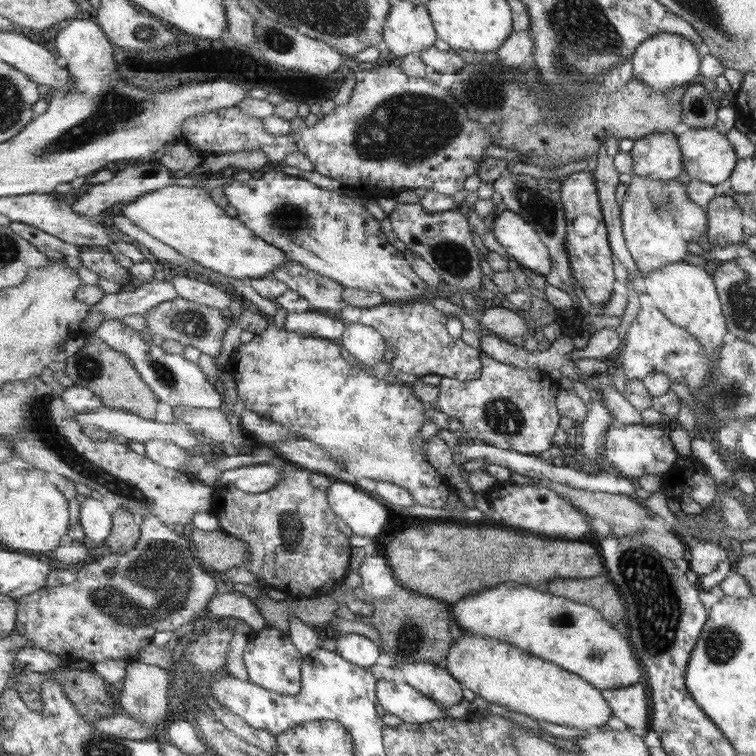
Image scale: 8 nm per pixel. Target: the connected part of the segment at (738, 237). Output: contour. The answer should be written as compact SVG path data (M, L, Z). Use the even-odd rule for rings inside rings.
M723 194L711 200L707 207L709 224L706 232L710 248L740 244L745 230L743 211L733 198Z

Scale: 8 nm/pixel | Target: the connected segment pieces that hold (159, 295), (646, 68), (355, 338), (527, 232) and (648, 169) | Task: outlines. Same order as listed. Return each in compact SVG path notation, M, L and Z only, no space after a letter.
M168 278L162 282L155 280L150 284L145 283L133 291L105 293L105 296L90 310L100 312L105 320L121 320L123 316L131 314L145 314L150 308L175 298L177 290Z
M663 32L648 38L632 58L634 78L652 86L657 92L667 92L678 86L688 86L699 76L702 57L697 52L697 45L678 34Z
M346 323L346 331L339 343L364 366L375 366L385 360L388 344L383 335L372 326Z
M505 209L495 220L494 233L514 261L531 272L551 274L554 262L550 250L539 232L522 215Z
M665 132L634 141L630 154L635 173L655 180L673 180L685 170L678 133Z

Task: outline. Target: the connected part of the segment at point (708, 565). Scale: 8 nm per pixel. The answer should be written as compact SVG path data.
M697 541L696 545L690 549L690 554L692 559L689 561L689 572L694 577L715 572L719 564L730 557L730 552L717 543L701 541Z

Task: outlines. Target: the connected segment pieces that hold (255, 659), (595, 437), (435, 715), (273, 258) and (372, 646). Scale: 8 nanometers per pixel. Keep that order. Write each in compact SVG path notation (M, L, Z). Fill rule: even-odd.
M267 626L252 634L244 653L249 672L249 681L267 690L283 695L297 696L301 692L301 662L303 655L295 648L289 634Z
M595 390L591 394L589 403L589 415L587 419L581 420L580 429L582 434L582 450L586 458L594 459L599 456L599 436L606 434L606 430L619 421L616 421L609 409L602 401L602 394Z
M378 682L378 703L385 712L398 716L403 721L423 724L445 719L445 709L430 696L425 696L407 682Z
M171 185L125 204L119 212L201 267L233 279L248 281L273 276L277 268L287 266L284 262L289 258L283 250L255 235L238 216L229 216L201 187Z
M361 634L340 635L336 644L337 654L351 662L351 664L365 669L375 666L383 652L377 642Z

